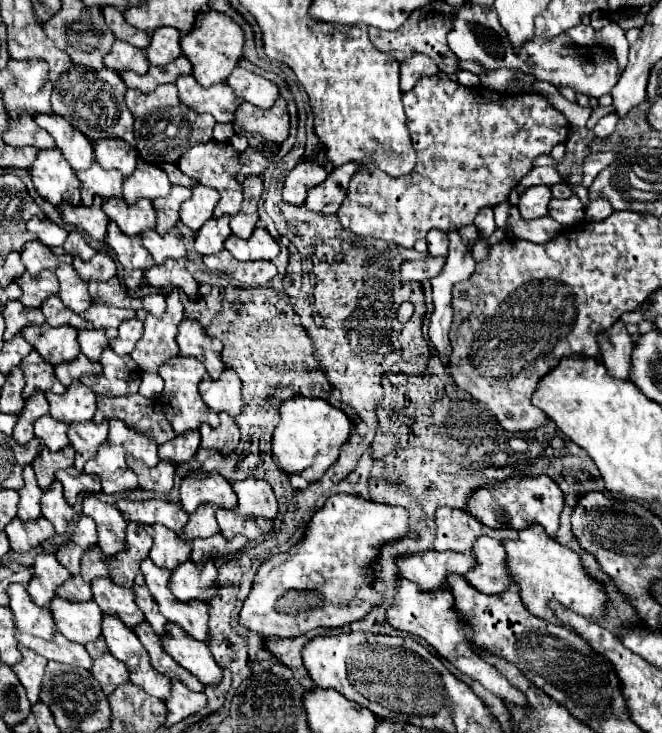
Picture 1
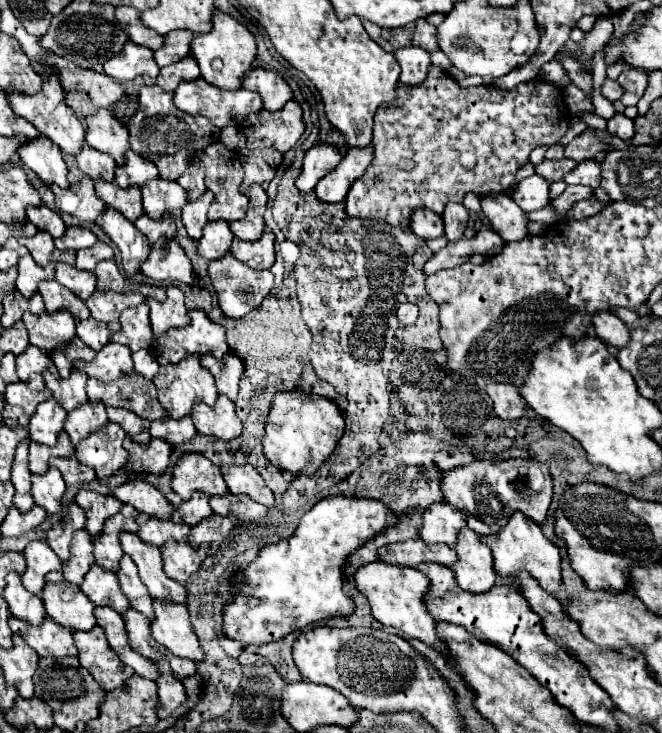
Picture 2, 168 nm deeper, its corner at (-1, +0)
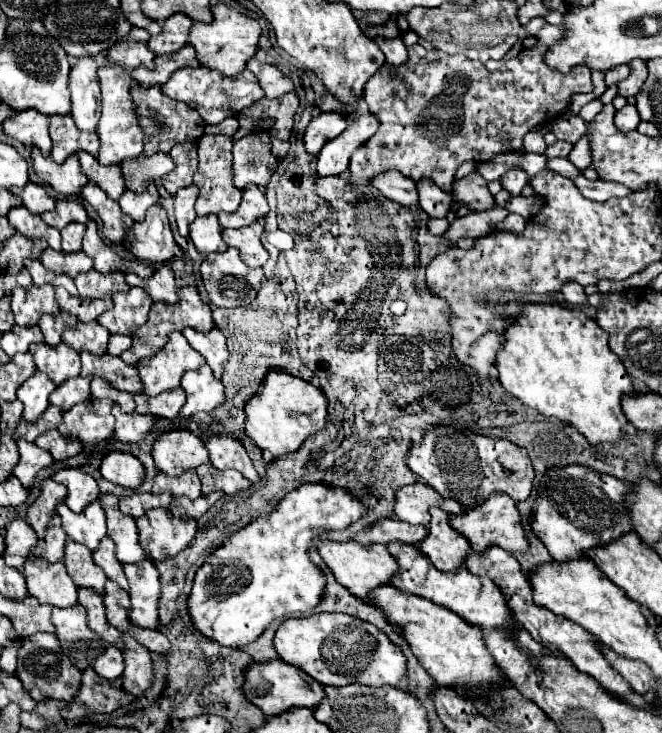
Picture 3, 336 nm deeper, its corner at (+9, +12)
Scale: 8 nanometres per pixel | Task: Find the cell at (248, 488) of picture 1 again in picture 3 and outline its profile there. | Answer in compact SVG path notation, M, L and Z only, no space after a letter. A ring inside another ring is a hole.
M214 436L210 440L206 440L206 450L210 452L210 462L214 468L218 470L226 470L226 468L234 468L238 472L242 472L242 476L246 476L252 484L260 482L260 476L252 464L252 460L248 458L244 446L228 436Z

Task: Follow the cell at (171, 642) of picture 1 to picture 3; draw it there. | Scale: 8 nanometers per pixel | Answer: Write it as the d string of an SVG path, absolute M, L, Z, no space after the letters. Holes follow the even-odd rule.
M150 560L142 564L124 566L126 578L130 582L130 620L140 628L158 630L160 616L158 616L158 600L160 600L160 582L158 570Z

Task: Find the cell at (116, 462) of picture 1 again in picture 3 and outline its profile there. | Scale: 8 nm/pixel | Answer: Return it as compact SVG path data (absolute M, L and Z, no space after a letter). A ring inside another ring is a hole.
M86 400L64 412L58 432L66 440L78 440L84 446L108 442L114 434L114 416L110 400Z

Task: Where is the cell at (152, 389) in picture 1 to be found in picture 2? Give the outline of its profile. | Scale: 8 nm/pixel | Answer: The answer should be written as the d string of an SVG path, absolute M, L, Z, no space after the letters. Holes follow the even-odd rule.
M150 350L134 352L132 358L134 358L134 368L136 368L142 376L146 376L148 380L152 380L152 376L156 376L156 372L158 372L160 366L158 366L158 362L156 362L156 358L154 358L154 354L152 354Z

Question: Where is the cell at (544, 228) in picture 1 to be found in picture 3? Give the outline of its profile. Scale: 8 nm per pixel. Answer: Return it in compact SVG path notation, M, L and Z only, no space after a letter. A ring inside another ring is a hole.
M472 172L462 180L456 180L452 192L458 202L468 204L472 210L490 210L496 204L494 196L488 190L488 182L478 172Z

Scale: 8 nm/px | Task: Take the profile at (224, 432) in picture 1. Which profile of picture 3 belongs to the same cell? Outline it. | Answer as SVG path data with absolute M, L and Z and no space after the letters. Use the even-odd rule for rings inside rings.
M208 366L186 372L182 388L186 392L186 404L180 410L182 418L190 418L196 412L214 412L224 402L224 386L214 380Z

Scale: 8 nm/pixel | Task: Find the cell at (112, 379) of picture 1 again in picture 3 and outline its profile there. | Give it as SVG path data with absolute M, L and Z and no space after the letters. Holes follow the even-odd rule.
M80 322L76 330L66 330L62 334L62 342L74 348L78 354L90 352L102 356L108 352L108 340L110 340L110 332L98 322L90 322L90 324Z

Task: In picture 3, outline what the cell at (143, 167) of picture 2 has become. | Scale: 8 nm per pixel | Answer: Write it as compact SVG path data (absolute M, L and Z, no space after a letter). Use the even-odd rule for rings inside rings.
M112 64L98 68L98 78L102 90L102 114L98 122L98 136L102 148L98 154L98 162L104 166L112 166L112 164L122 164L128 158L138 158L142 154L142 130L138 128L138 120L132 108L132 96L130 96L132 78L124 68Z

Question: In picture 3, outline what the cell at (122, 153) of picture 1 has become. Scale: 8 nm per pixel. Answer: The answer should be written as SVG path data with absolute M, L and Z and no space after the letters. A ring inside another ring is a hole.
M82 58L70 70L70 92L72 92L72 112L76 126L82 132L96 132L98 126L98 96L100 84L96 76L96 62L92 58Z

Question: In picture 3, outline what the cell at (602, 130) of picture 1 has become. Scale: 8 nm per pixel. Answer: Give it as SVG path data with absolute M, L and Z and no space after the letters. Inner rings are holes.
M626 104L622 110L618 110L614 114L614 126L620 132L632 132L638 122L640 122L640 116L638 116L638 110L634 104Z

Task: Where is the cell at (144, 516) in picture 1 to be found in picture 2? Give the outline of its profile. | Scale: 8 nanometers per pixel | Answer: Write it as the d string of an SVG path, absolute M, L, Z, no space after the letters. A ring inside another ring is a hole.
M128 480L114 490L114 496L122 502L132 504L138 512L160 520L170 520L174 512L174 506L146 480Z

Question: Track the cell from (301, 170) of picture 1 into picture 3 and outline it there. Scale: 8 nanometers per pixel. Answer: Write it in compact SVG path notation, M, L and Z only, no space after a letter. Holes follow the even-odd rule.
M326 112L320 114L318 118L314 118L306 132L304 132L304 146L308 154L318 154L322 150L322 146L336 138L340 132L344 132L348 126L348 118L336 112Z

